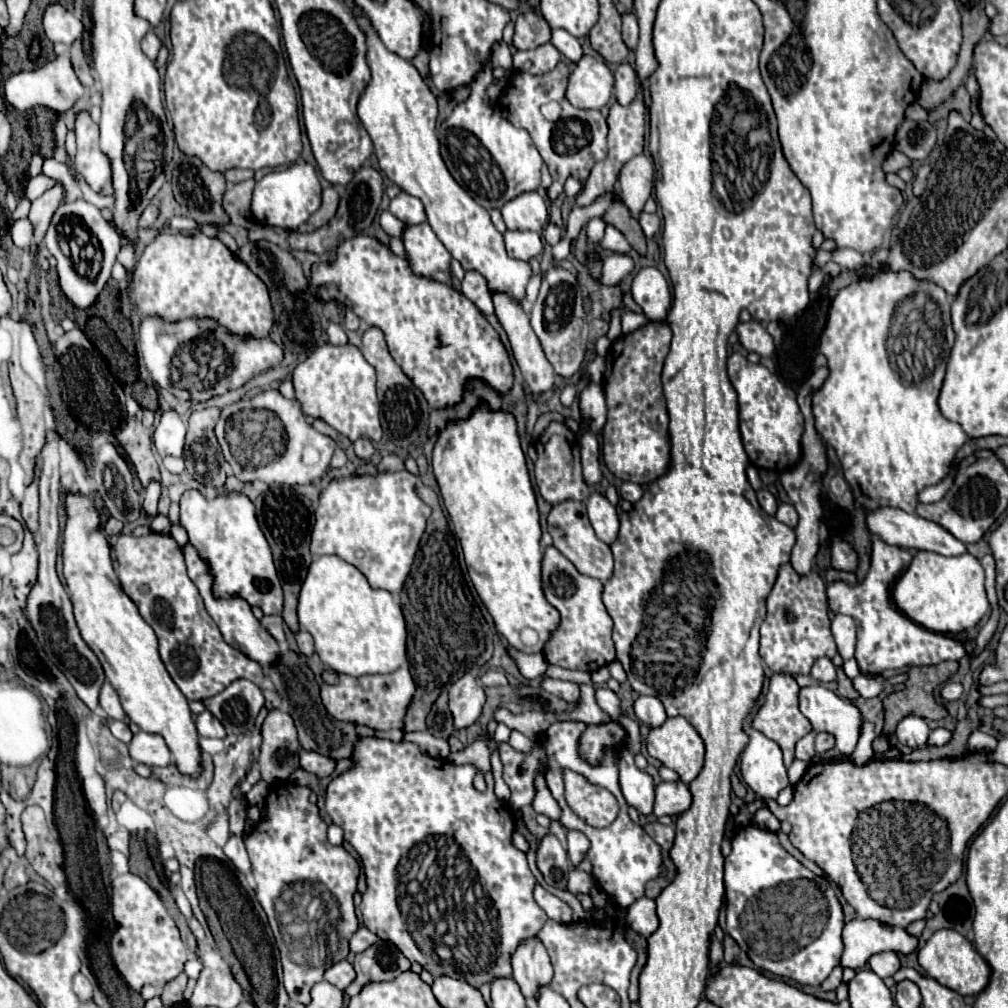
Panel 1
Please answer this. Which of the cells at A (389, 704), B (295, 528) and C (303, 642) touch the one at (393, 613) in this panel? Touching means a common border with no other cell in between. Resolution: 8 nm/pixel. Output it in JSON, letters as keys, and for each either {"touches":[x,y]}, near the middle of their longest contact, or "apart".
{"A":{"touches":[371,674]},"B":{"touches":[299,593]},"C":{"touches":[311,636]}}

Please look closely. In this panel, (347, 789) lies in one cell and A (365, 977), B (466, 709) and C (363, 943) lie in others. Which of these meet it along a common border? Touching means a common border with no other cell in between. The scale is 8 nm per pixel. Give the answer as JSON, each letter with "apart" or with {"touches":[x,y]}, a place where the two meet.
{"A":{"touches":[397,948]},"B":"apart","C":{"touches":[370,930]}}

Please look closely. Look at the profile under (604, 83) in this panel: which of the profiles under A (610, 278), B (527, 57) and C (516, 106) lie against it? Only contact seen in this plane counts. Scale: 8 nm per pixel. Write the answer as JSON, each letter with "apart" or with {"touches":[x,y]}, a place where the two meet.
{"A":"apart","B":"apart","C":{"touches":[569,100]}}

